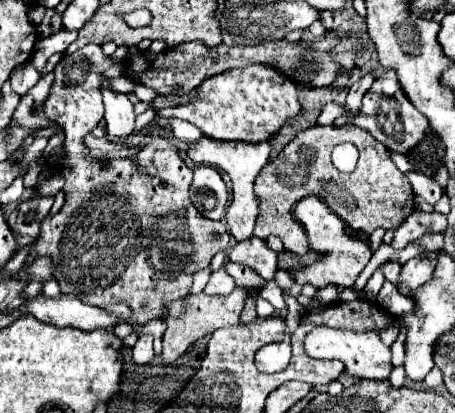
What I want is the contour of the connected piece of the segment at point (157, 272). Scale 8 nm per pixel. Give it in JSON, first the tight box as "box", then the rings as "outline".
{"box":[25,44,231,326],"outline":[[[89,44],[71,54],[67,64],[85,68],[85,80],[63,82],[61,66],[57,66],[55,82],[45,102],[47,118],[65,130],[63,164],[59,166],[59,174],[65,178],[65,204],[57,214],[43,218],[41,234],[31,246],[25,266],[29,266],[35,258],[49,256],[53,260],[53,278],[59,282],[63,294],[79,296],[85,304],[99,306],[117,318],[125,318],[131,326],[145,326],[163,316],[167,302],[179,300],[189,292],[193,274],[207,268],[211,258],[227,248],[231,236],[223,222],[213,222],[197,214],[197,208],[191,204],[187,194],[193,170],[185,166],[183,158],[167,138],[151,140],[133,158],[119,158],[119,164],[105,164],[91,156],[83,138],[103,118],[99,74],[109,66],[109,62],[101,52],[101,46]]]}

